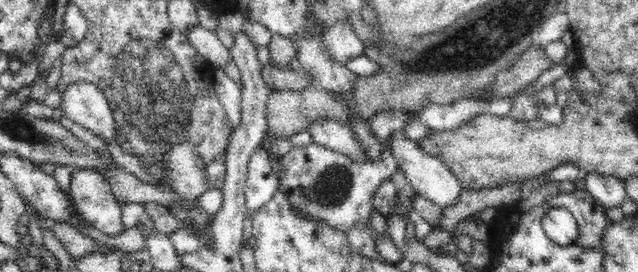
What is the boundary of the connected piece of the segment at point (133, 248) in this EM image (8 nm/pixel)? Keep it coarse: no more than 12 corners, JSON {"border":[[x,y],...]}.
{"border":[[84,223],[74,226],[97,244],[127,256],[145,249],[142,230],[115,237]]}

